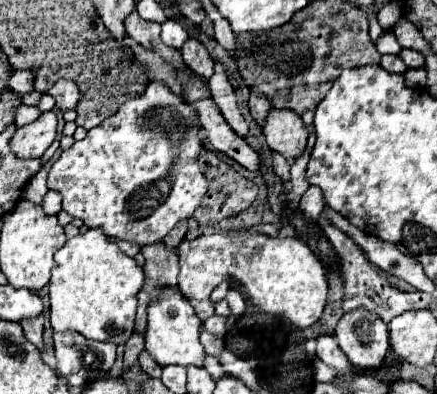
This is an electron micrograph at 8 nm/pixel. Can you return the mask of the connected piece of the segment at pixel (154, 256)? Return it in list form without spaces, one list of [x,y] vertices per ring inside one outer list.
[[[163,242],[147,244],[141,248],[145,256],[145,276],[147,282],[139,292],[139,308],[137,308],[137,322],[135,332],[143,334],[147,328],[147,306],[157,298],[163,286],[171,286],[177,290],[177,276],[179,276],[179,258],[173,250],[167,250]]]

